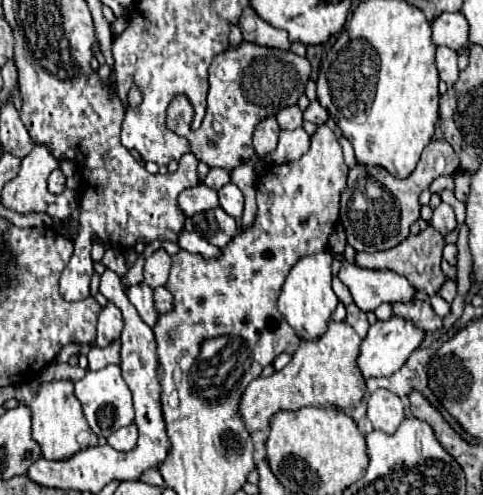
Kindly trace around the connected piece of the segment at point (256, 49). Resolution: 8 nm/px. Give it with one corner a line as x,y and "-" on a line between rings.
245,40
237,48
229,46
209,66
207,114
201,128
187,136
195,158
209,168
219,166
225,170
233,170
255,158
251,136
257,124
265,116
275,116
283,108
297,104
299,96
305,94
309,76
309,60
289,50
267,48

